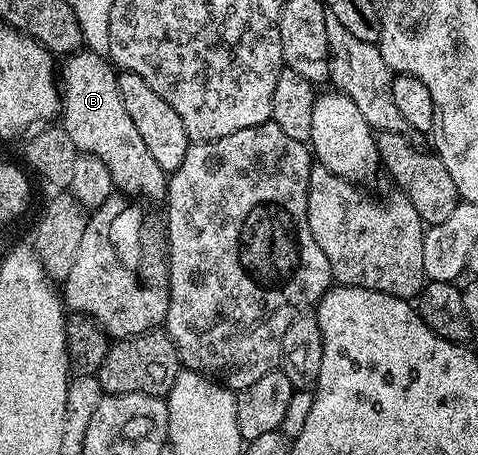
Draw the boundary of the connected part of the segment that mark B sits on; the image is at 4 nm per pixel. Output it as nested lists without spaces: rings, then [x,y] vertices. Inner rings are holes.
[[[80,50],[68,55],[67,60],[61,64],[61,126],[73,138],[73,146],[80,153],[96,156],[109,166],[109,174],[113,176],[116,189],[123,194],[135,194],[140,192],[151,200],[162,201],[167,194],[168,173],[157,166],[153,159],[153,153],[145,146],[133,118],[125,110],[125,102],[121,98],[121,86],[119,85],[119,72],[107,56],[98,56],[90,50]]]

